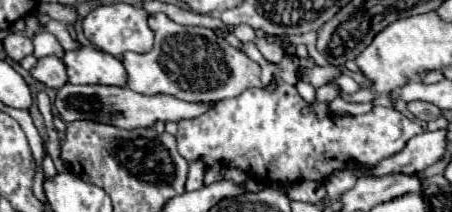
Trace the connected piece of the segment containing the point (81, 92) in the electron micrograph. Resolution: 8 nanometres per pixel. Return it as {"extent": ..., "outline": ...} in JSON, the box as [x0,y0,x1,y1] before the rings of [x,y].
{"extent":[54,84,214,130],"outline":[[[64,84],[58,90],[56,102],[54,102],[58,114],[62,116],[64,122],[76,122],[76,120],[92,120],[92,122],[102,122],[110,126],[118,126],[124,130],[136,130],[136,128],[154,128],[154,124],[160,122],[180,122],[180,120],[192,120],[196,116],[202,116],[214,104],[208,102],[184,102],[174,96],[166,94],[154,94],[154,96],[144,96],[138,92],[132,92],[126,86],[72,86]]]}

